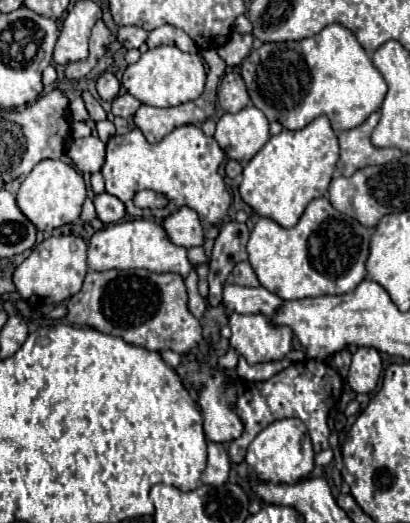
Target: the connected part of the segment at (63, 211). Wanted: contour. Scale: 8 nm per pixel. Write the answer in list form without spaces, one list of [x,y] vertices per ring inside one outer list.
[[[40,161],[22,179],[18,193],[16,193],[18,209],[40,231],[52,231],[66,223],[76,223],[80,219],[84,199],[86,199],[86,183],[84,183],[82,175],[64,161]]]

